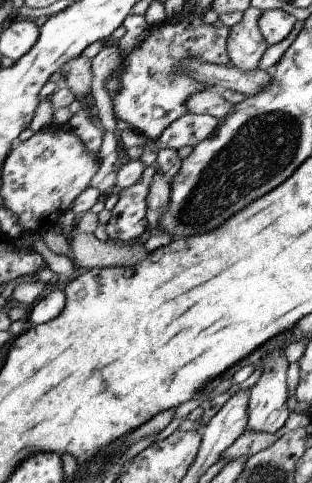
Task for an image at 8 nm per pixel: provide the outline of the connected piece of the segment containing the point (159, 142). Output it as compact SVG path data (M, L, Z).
M191 113L181 115L163 131L159 139L155 140L155 145L159 150L164 148L179 150L185 146L195 148L195 145L213 135L217 123L219 120L211 115Z

